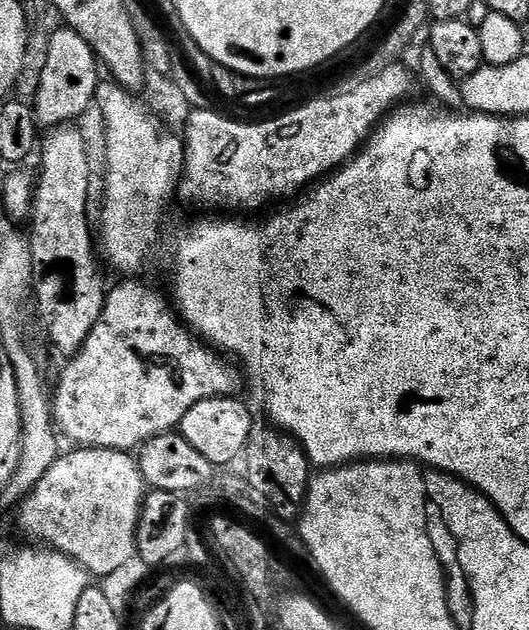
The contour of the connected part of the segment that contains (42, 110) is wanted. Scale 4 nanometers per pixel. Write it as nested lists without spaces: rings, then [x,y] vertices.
[[[60,28],[47,38],[47,45],[43,54],[47,58],[48,66],[45,66],[40,77],[36,79],[37,95],[31,98],[33,117],[37,120],[38,127],[56,128],[66,124],[76,123],[76,118],[90,105],[94,105],[99,77],[99,63],[97,55],[79,36],[79,32],[68,28]]]

